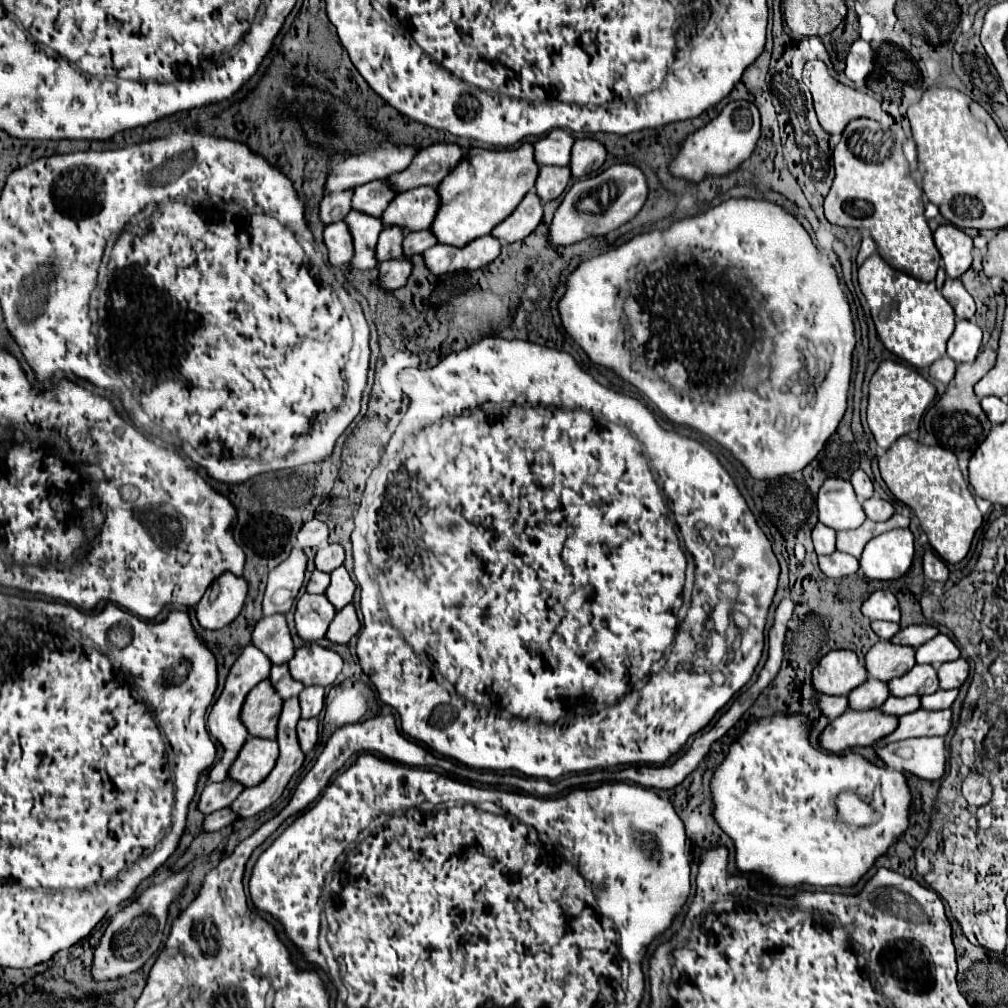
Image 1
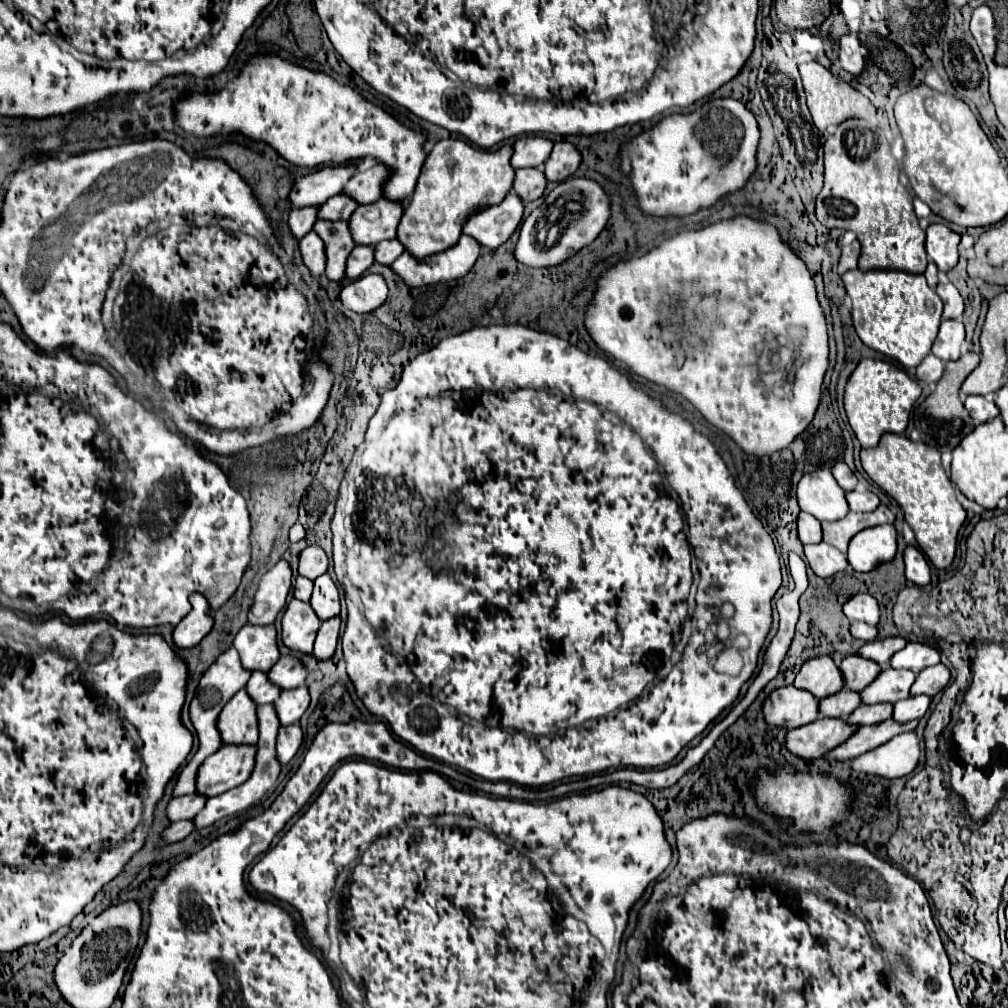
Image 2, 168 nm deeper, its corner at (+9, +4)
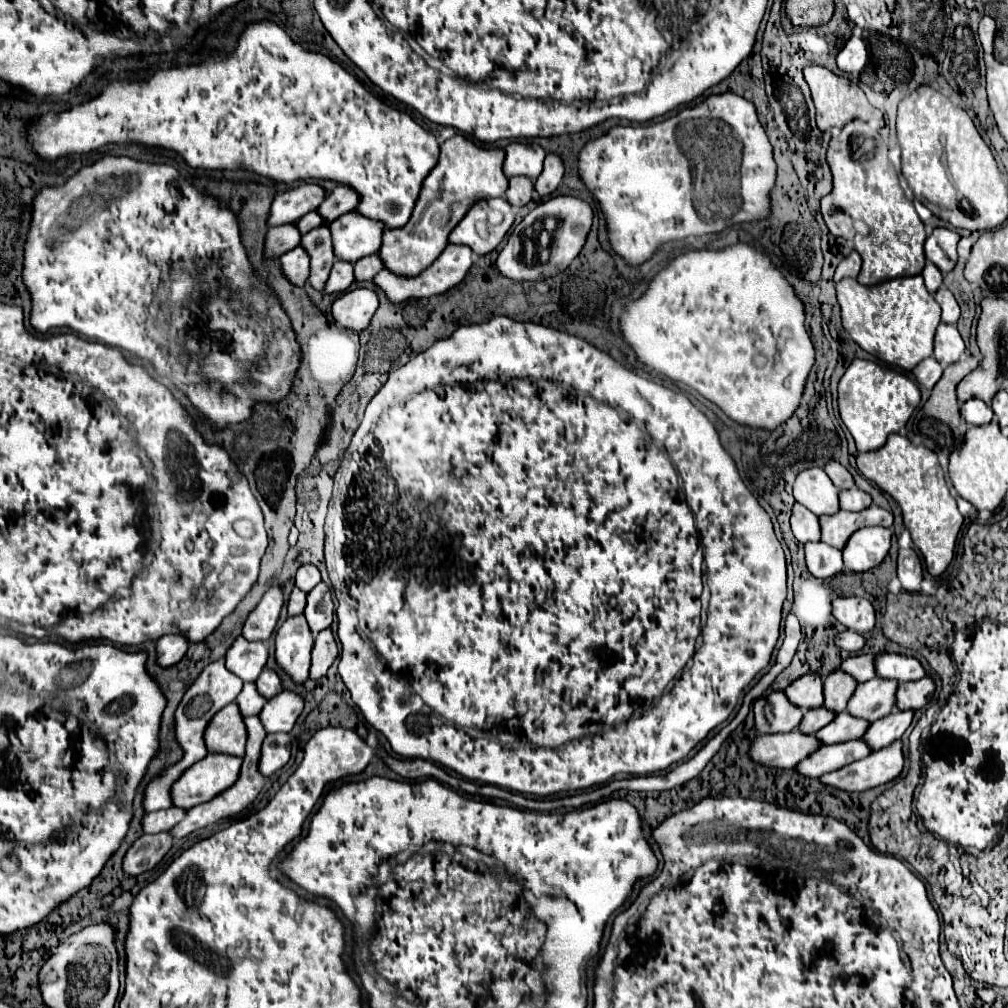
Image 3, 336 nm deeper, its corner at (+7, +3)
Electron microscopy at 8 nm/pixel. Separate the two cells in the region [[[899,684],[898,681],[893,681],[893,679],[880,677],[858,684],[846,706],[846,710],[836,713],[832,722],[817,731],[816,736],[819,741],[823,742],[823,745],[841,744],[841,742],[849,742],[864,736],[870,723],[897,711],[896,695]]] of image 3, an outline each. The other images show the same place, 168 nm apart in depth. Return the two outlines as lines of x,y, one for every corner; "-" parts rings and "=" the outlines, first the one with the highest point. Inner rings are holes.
875,677
858,684
846,709
853,717
862,718
869,723
876,722
897,711
898,681
=
846,709
836,713
835,719
817,731
816,736
823,745
841,744
864,736
869,725
868,721
853,717

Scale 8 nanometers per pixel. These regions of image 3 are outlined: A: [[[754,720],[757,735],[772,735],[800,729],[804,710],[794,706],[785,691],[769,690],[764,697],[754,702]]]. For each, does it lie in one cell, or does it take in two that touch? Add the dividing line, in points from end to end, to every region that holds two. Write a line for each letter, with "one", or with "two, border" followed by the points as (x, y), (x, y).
A: one

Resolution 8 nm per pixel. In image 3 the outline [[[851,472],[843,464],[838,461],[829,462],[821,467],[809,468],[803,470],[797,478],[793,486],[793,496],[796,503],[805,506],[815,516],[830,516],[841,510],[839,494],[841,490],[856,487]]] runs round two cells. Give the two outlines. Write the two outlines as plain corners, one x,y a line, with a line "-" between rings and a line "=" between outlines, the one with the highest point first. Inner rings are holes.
838,461
829,462
824,466
825,473
833,481
834,486
839,490
849,489
856,487
855,480
851,472
843,464
=
821,467
803,470
793,486
796,503
805,506
815,516
830,516
841,510
840,490

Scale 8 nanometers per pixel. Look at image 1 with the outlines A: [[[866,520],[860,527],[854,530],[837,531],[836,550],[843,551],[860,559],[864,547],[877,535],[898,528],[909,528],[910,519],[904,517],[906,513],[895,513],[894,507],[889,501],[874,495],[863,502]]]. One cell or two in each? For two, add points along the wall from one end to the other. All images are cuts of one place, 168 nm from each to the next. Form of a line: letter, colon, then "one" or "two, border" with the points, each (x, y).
A: two, border (895, 513), (882, 521), (874, 521), (867, 518)

